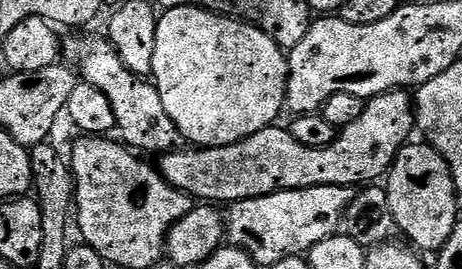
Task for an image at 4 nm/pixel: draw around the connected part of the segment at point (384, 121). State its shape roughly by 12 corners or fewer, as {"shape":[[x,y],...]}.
{"shape":[[411,93],[367,103],[333,144],[271,126],[156,167],[198,202],[370,186],[416,132]]}

